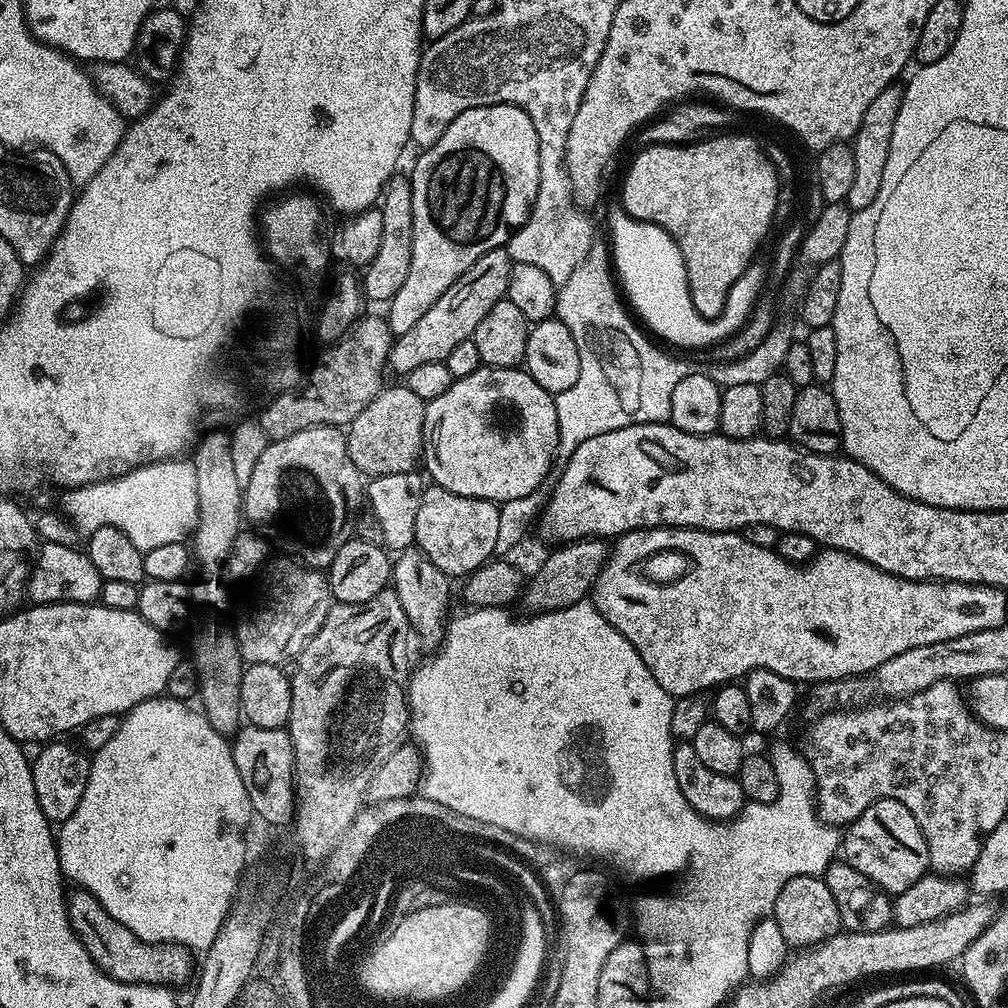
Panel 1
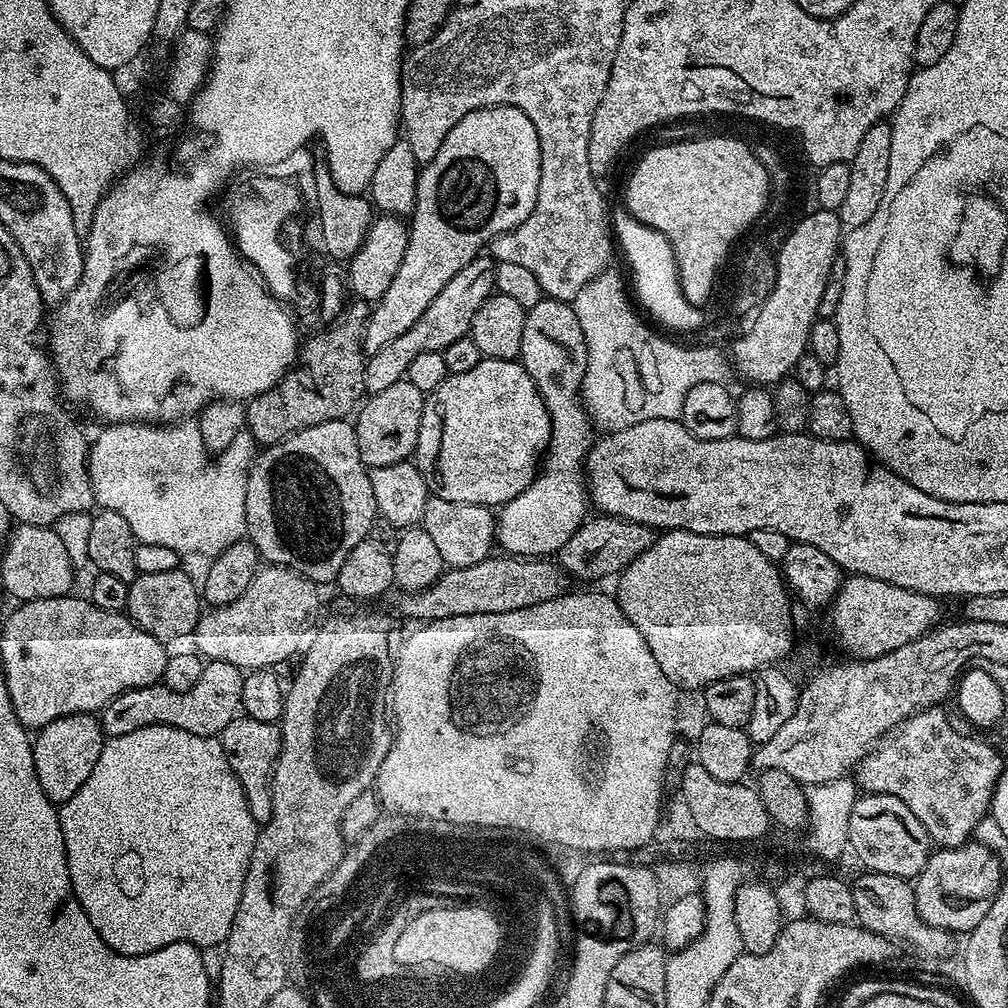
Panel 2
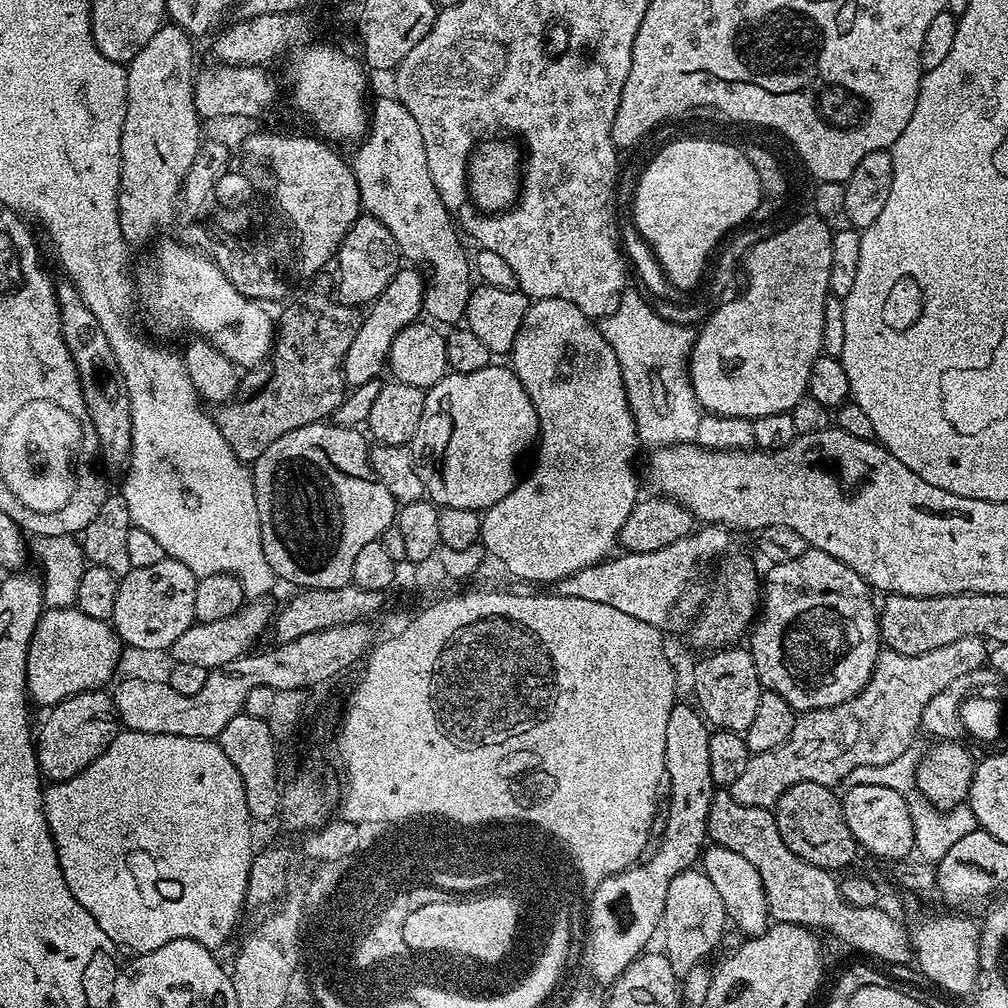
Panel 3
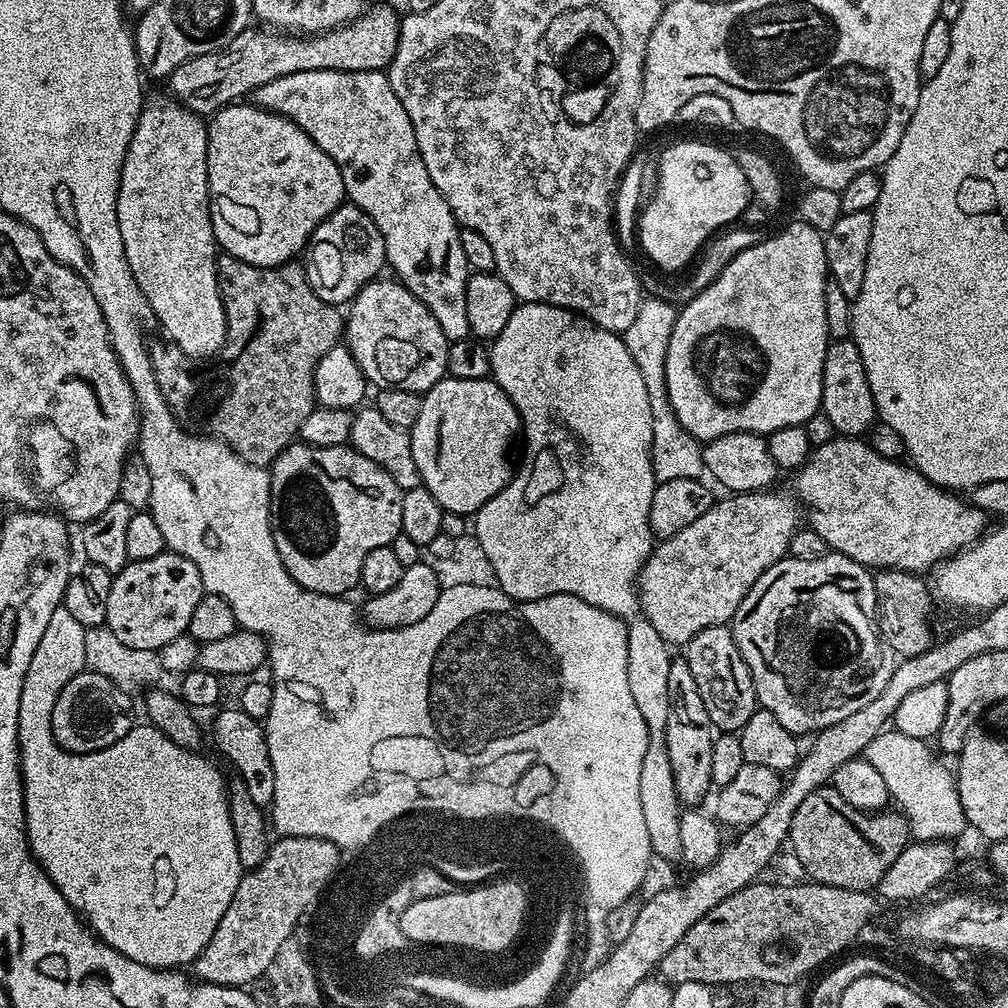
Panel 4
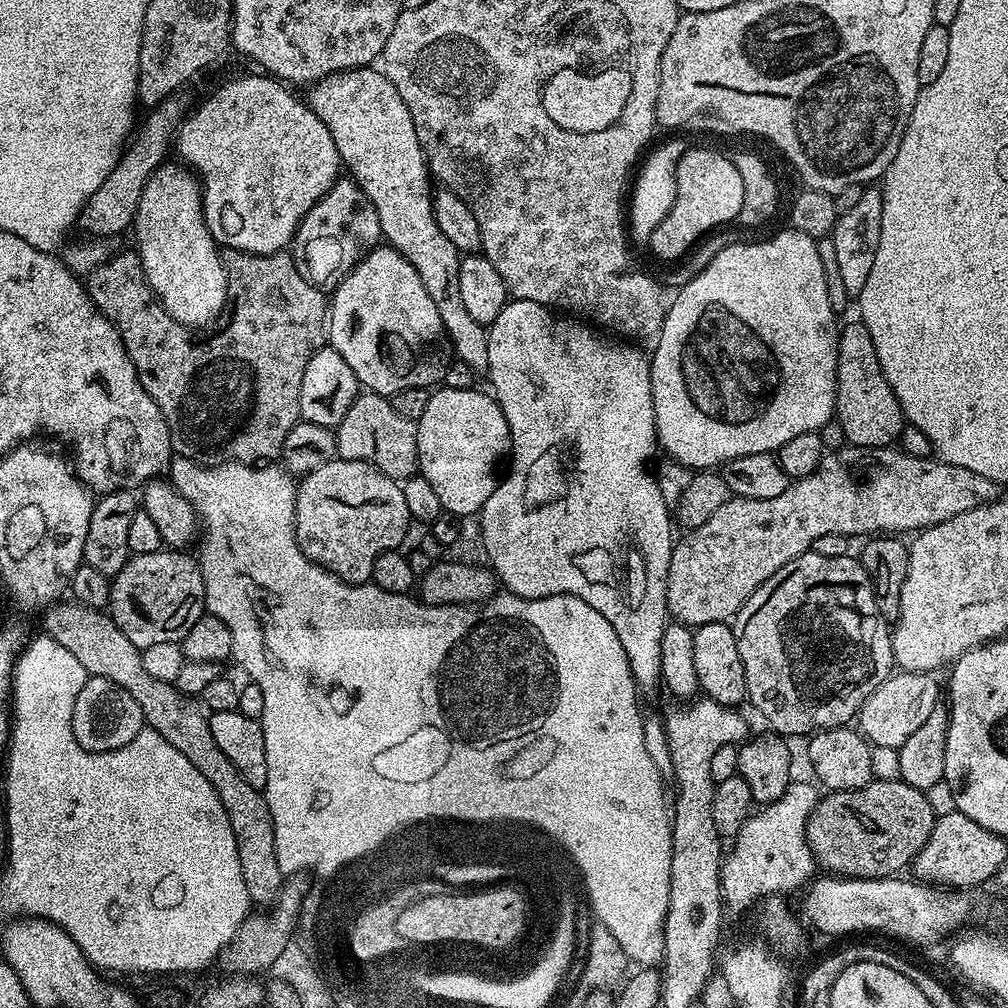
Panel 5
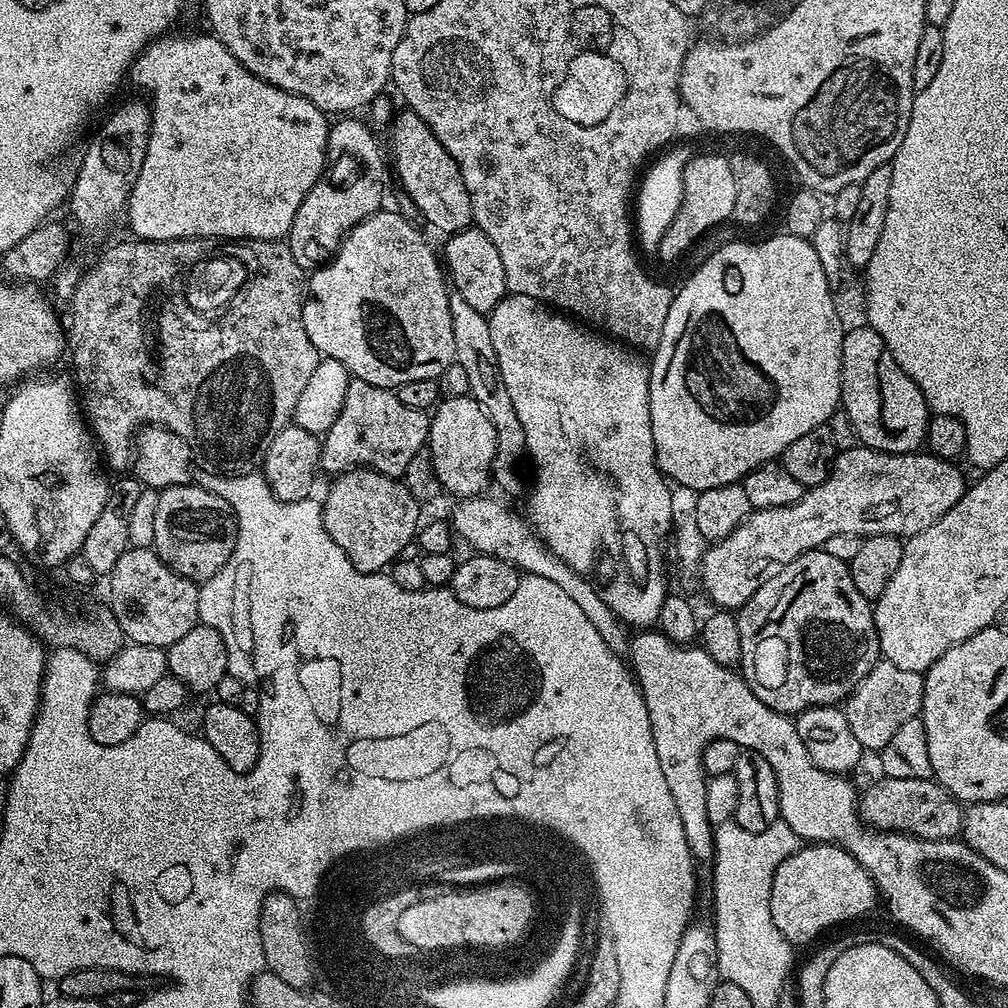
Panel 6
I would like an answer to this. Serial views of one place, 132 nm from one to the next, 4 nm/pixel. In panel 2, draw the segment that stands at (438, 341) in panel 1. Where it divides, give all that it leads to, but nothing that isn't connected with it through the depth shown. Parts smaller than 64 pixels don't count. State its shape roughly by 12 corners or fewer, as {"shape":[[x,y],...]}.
{"shape":[[475,256],[426,314],[364,361],[364,391],[405,379],[418,354],[472,331],[496,265]]}

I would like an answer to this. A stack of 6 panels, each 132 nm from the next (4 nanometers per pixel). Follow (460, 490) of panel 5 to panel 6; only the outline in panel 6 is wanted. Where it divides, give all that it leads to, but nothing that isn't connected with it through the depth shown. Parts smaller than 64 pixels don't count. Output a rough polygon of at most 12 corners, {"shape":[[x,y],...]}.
{"shape":[[466,395],[441,399],[426,451],[453,498],[489,487],[494,426]]}

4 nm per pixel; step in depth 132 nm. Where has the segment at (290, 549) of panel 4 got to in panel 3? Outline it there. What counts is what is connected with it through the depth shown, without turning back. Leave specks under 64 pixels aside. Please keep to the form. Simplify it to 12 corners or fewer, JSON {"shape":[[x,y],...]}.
{"shape":[[359,427],[251,461],[262,554],[300,590],[352,583],[398,520]]}

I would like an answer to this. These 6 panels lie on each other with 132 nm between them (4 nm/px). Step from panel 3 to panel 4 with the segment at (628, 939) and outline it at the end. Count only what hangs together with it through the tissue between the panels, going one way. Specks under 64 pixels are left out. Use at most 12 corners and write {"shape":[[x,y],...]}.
{"shape":[[687,659],[670,666],[666,742],[681,805],[713,787],[716,734]]}

